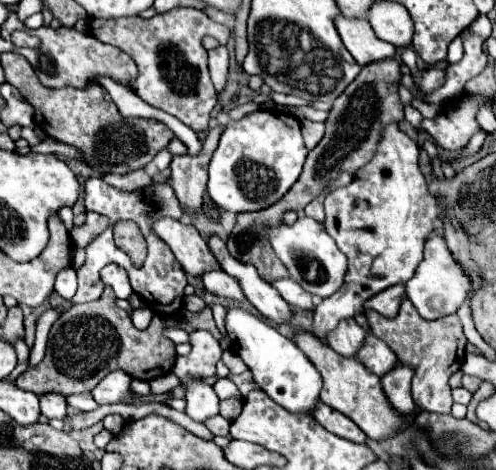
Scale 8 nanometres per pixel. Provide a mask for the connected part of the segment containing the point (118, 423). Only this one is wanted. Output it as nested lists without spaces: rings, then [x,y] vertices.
[[[107,415],[103,419],[103,427],[113,435],[117,435],[123,429],[123,425],[125,425],[125,419],[121,415]]]

